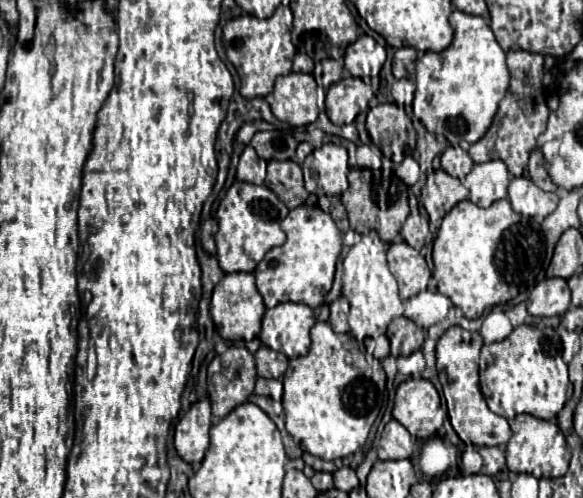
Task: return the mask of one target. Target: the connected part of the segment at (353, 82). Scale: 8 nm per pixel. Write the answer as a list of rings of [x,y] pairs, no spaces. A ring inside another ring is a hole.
[[[346,76],[326,90],[325,111],[328,118],[342,126],[356,120],[356,116],[369,109],[374,92],[361,78]]]

